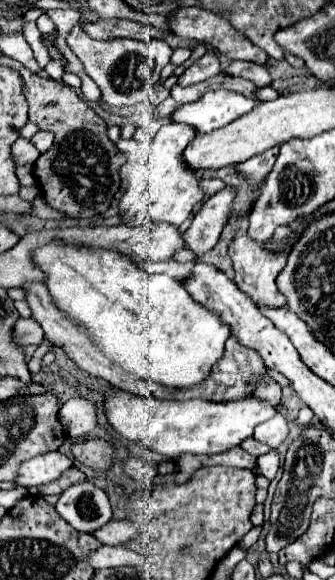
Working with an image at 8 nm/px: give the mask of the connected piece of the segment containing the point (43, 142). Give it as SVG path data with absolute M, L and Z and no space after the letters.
M44 130L36 132L30 140L32 140L32 144L34 144L40 152L46 152L46 150L52 146L52 134L50 134L50 132L44 132Z

